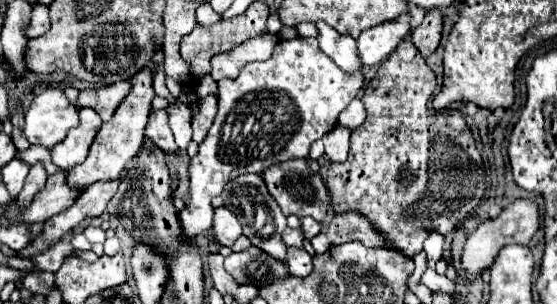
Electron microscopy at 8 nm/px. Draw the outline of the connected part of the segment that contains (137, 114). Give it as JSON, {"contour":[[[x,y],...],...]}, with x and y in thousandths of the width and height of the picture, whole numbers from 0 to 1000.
{"contour":[[[260,224],[253,243],[239,250],[235,257],[239,270],[239,296],[232,303],[232,316],[224,322],[224,336],[217,336],[217,349],[206,362],[203,388],[196,401],[189,401],[181,414],[181,428],[174,434],[174,454],[167,461],[167,480],[160,493],[160,513],[149,539],[138,539],[135,553],[127,553],[120,566],[120,599],[127,618],[135,625],[149,625],[153,612],[167,605],[167,599],[178,599],[178,592],[206,592],[214,586],[214,572],[224,559],[228,533],[246,507],[246,493],[253,487],[260,447],[257,447],[257,428],[260,428],[260,401],[271,375],[271,329],[278,316],[275,303],[275,250],[271,250],[271,230]]]}

